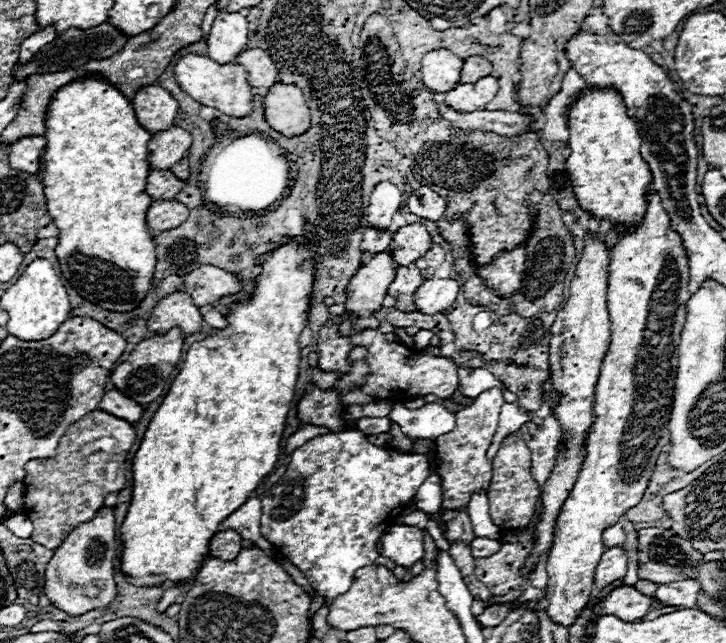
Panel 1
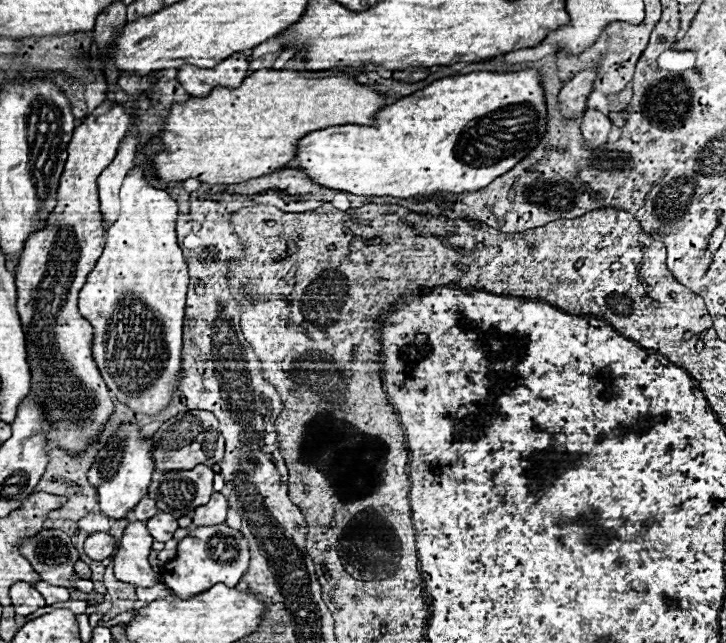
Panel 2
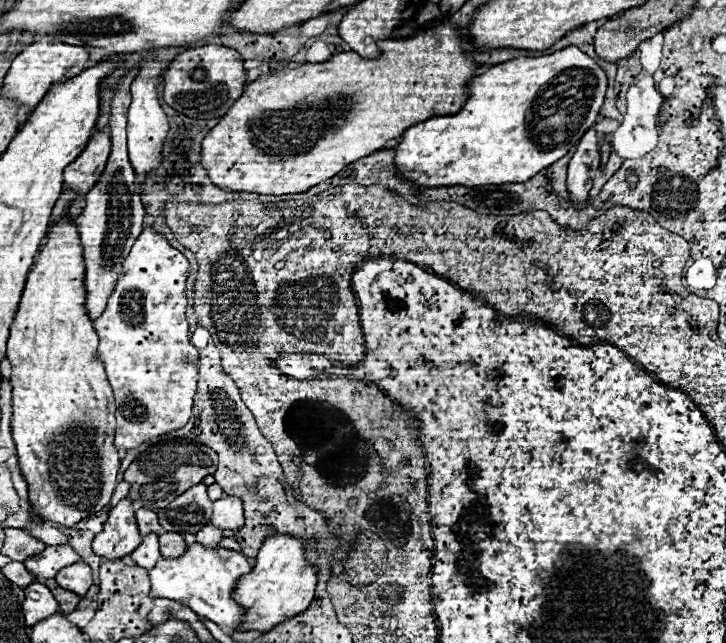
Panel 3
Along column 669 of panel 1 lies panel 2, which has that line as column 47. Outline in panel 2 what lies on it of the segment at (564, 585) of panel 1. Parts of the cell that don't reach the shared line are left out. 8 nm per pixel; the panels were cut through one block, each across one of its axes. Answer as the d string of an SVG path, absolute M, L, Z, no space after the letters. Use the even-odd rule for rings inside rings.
M106 100L74 130L68 144L68 160L60 176L56 208L48 214L46 226L28 236L14 272L18 288L16 308L26 334L32 390L46 420L52 422L46 442L70 454L82 454L88 444L96 442L104 430L104 422L114 412L110 390L92 356L94 328L78 314L76 300L104 244L96 180L114 160L128 124L130 118L124 106L114 106L114 102Z

